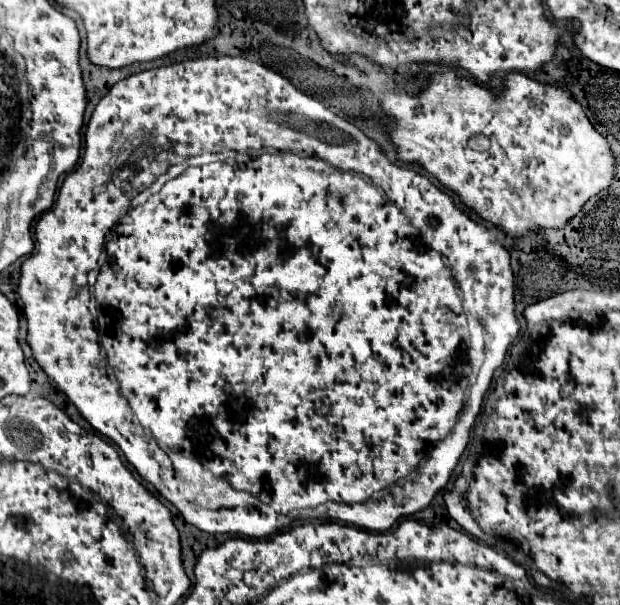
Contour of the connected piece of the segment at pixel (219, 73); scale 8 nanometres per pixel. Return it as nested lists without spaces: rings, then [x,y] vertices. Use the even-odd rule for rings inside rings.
[[[209,56],[209,58],[197,58],[197,60],[185,60],[185,62],[175,62],[175,64],[167,64],[167,66],[157,66],[157,68],[151,68],[151,70],[145,70],[145,72],[139,72],[139,74],[133,74],[121,82],[117,82],[103,98],[101,102],[97,104],[97,110],[93,110],[93,116],[87,124],[87,130],[85,130],[85,154],[83,154],[83,160],[79,164],[77,170],[73,170],[71,174],[67,174],[67,178],[63,180],[61,188],[59,188],[59,196],[57,196],[57,202],[51,210],[43,212],[37,226],[35,226],[35,238],[37,238],[37,246],[33,250],[33,254],[23,262],[21,266],[21,278],[19,278],[19,296],[23,300],[23,312],[27,316],[27,344],[31,346],[33,350],[33,356],[37,360],[37,364],[43,368],[43,372],[57,382],[57,386],[67,394],[67,398],[77,406],[77,410],[81,412],[81,416],[101,434],[105,434],[111,442],[115,442],[123,456],[129,460],[129,464],[139,472],[139,476],[143,480],[147,480],[149,484],[153,484],[153,488],[163,496],[167,498],[181,514],[183,518],[197,526],[199,530],[207,532],[207,534],[241,534],[241,536],[247,536],[247,538],[263,538],[267,534],[273,534],[277,528],[281,528],[281,516],[295,516],[295,512],[299,510],[305,510],[305,512],[315,512],[315,508],[319,508],[319,504],[337,504],[341,506],[341,510],[337,510],[337,518],[341,516],[340,522],[357,526],[357,528],[363,528],[363,530],[369,530],[369,532],[387,532],[391,530],[391,526],[405,518],[405,516],[411,516],[423,508],[427,508],[431,504],[431,500],[435,498],[435,494],[439,490],[443,490],[461,458],[461,454],[465,451],[470,438],[471,429],[481,412],[481,406],[483,406],[483,398],[485,398],[485,392],[489,390],[491,386],[491,380],[493,380],[493,374],[495,370],[503,364],[503,358],[507,354],[507,348],[511,346],[511,342],[515,340],[515,336],[519,334],[519,320],[515,316],[515,274],[513,274],[513,268],[511,268],[511,254],[509,250],[499,244],[495,238],[493,238],[493,232],[489,228],[485,228],[483,224],[471,220],[471,216],[467,212],[463,212],[461,208],[455,206],[455,200],[439,190],[435,184],[431,184],[425,176],[421,176],[419,172],[411,170],[411,168],[405,168],[405,166],[399,166],[399,164],[393,164],[389,162],[387,154],[379,148],[379,144],[375,140],[371,140],[369,136],[365,136],[353,122],[349,122],[347,118],[339,116],[339,114],[333,114],[329,108],[325,108],[319,100],[311,98],[309,94],[301,92],[299,88],[295,88],[285,76],[281,76],[279,72],[263,66],[263,64],[257,64],[257,62],[251,62],[247,58],[231,58],[231,56]],[[203,136],[207,136],[207,140],[211,140],[211,144],[207,144],[207,148],[203,148]],[[195,156],[213,156],[211,162],[205,162],[205,164],[197,164],[197,166],[191,166],[187,164],[187,170],[183,174],[179,174],[177,178],[169,180],[157,194],[153,194],[145,204],[139,204],[137,208],[129,210],[127,212],[127,206],[131,202],[133,196],[137,196],[139,192],[143,192],[143,188],[149,188],[163,172],[167,172],[167,168],[171,164],[177,164],[177,162],[189,162],[189,158],[195,158]],[[117,224],[115,228],[115,234],[113,238],[107,242],[107,260],[105,264],[101,266],[99,270],[99,276],[97,276],[97,284],[95,284],[95,298],[93,293],[90,291],[90,286],[87,284],[87,274],[91,270],[97,268],[99,264],[99,258],[101,258],[101,252],[105,248],[105,236],[107,236],[107,230],[111,230],[113,226]],[[251,496],[259,498],[263,504],[271,506],[273,512],[277,514],[277,518],[273,516],[267,516],[265,512],[257,510],[257,512],[249,512],[249,508],[257,508],[257,500],[251,500]]]

